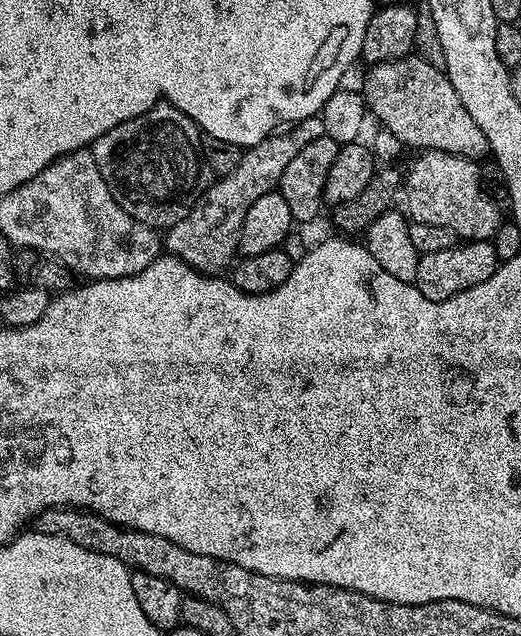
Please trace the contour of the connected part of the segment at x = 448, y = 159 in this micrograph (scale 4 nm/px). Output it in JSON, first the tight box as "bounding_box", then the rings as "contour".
{"bounding_box":[405,149,501,241],"contour":[[[440,149],[426,150],[416,157],[419,158],[412,163],[411,170],[405,173],[406,216],[417,223],[445,227],[459,239],[486,241],[494,238],[501,216],[498,207],[483,190],[485,181],[480,166],[470,157],[446,153]]]}

